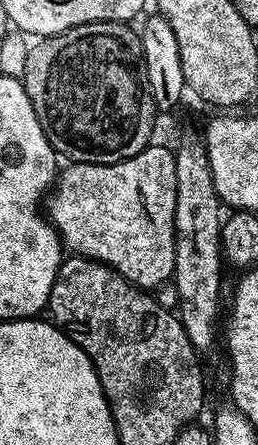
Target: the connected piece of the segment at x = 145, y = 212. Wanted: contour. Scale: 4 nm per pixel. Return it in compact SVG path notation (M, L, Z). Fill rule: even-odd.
M155 144L112 165L68 164L49 197L49 220L72 254L100 261L144 291L158 289L174 275L175 154Z

